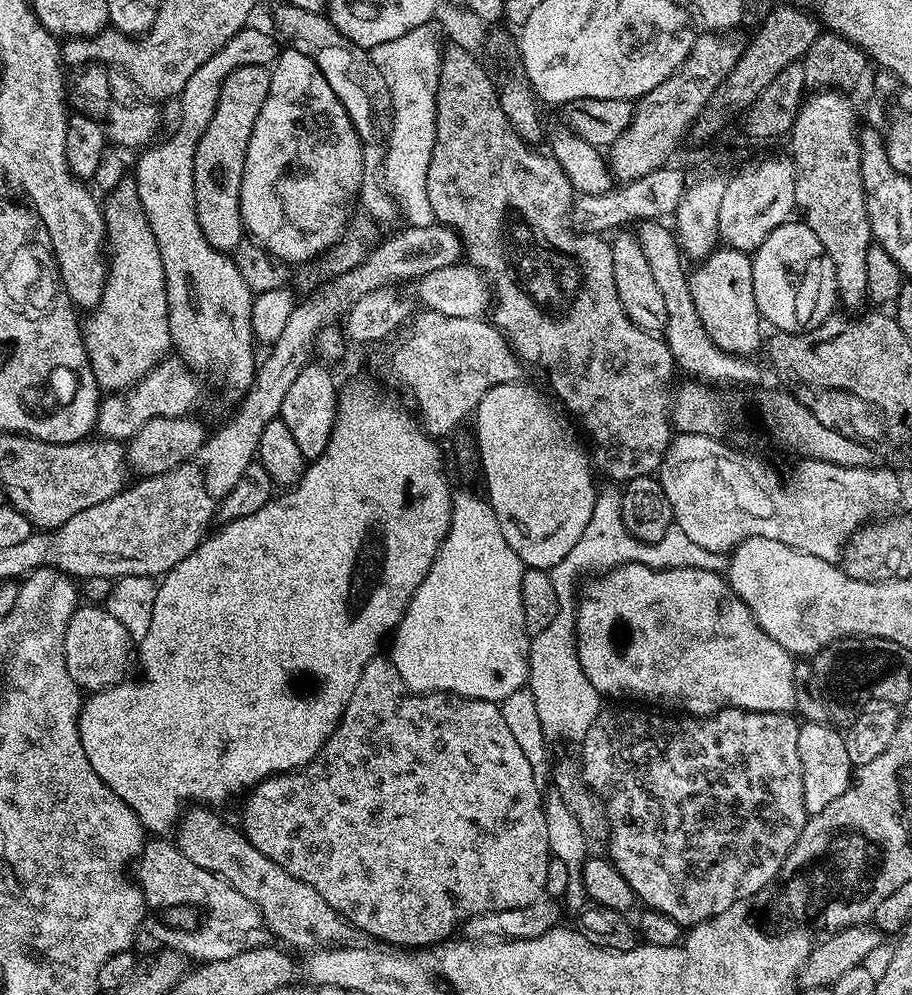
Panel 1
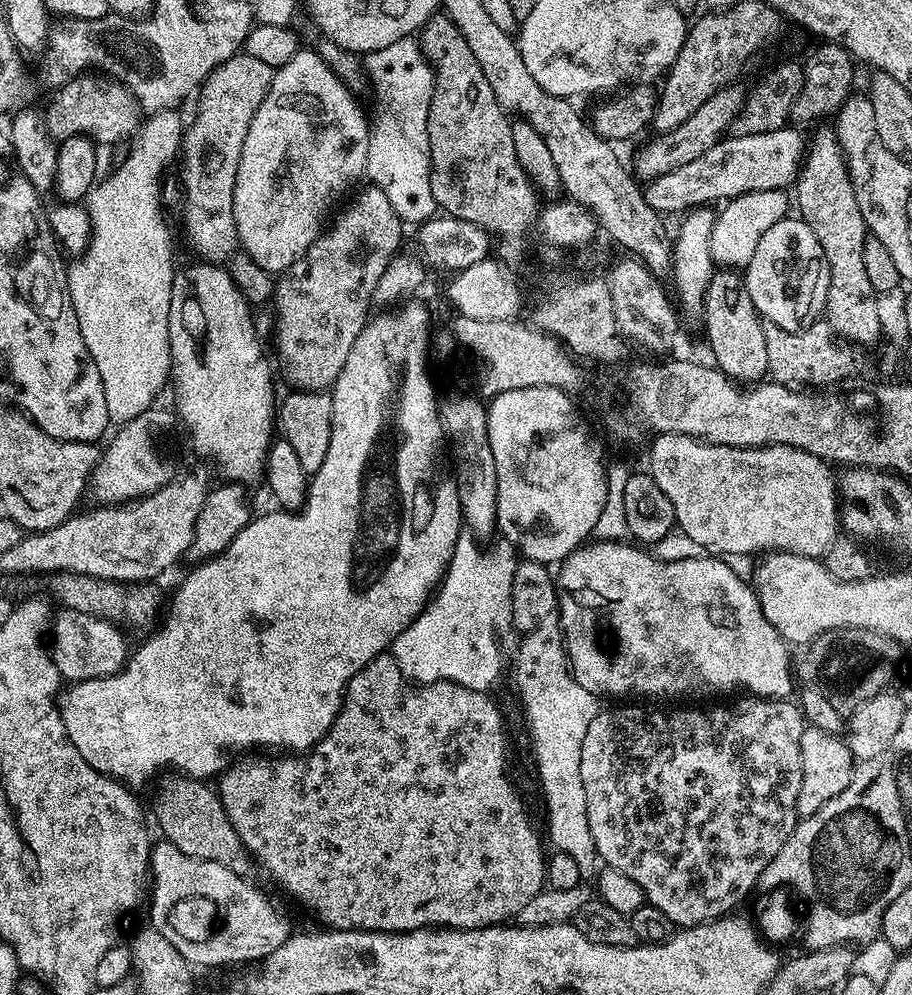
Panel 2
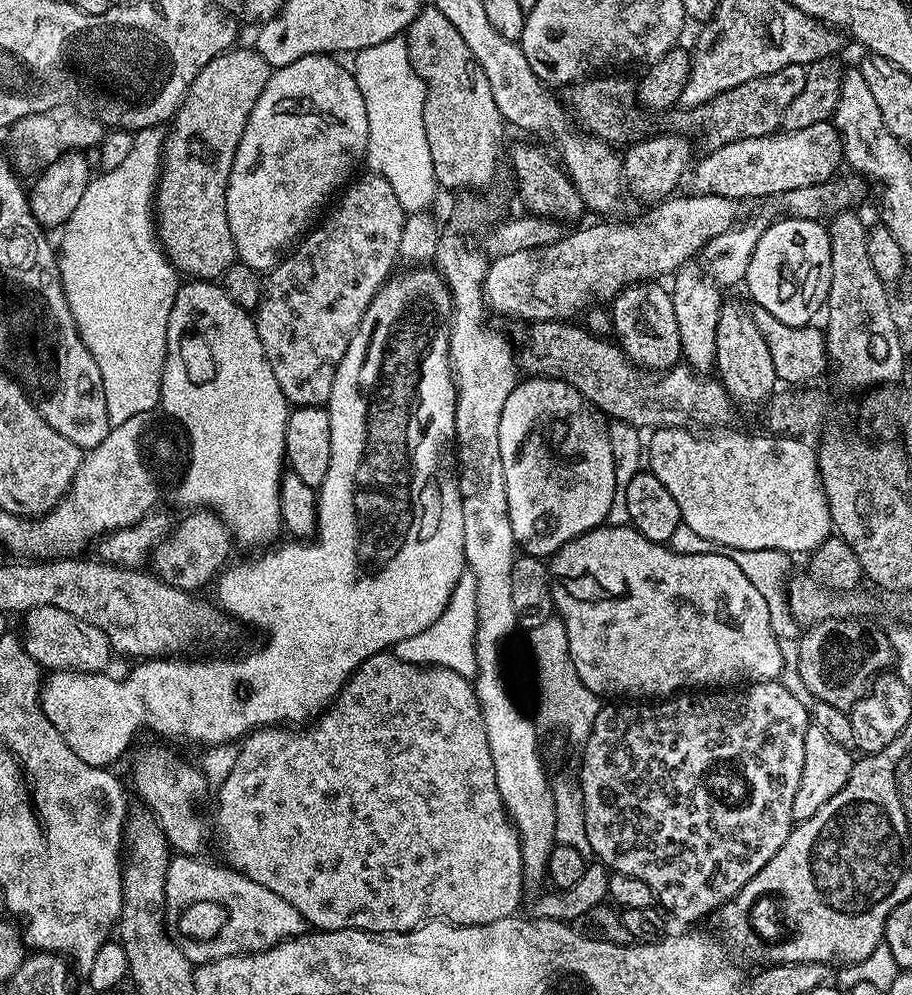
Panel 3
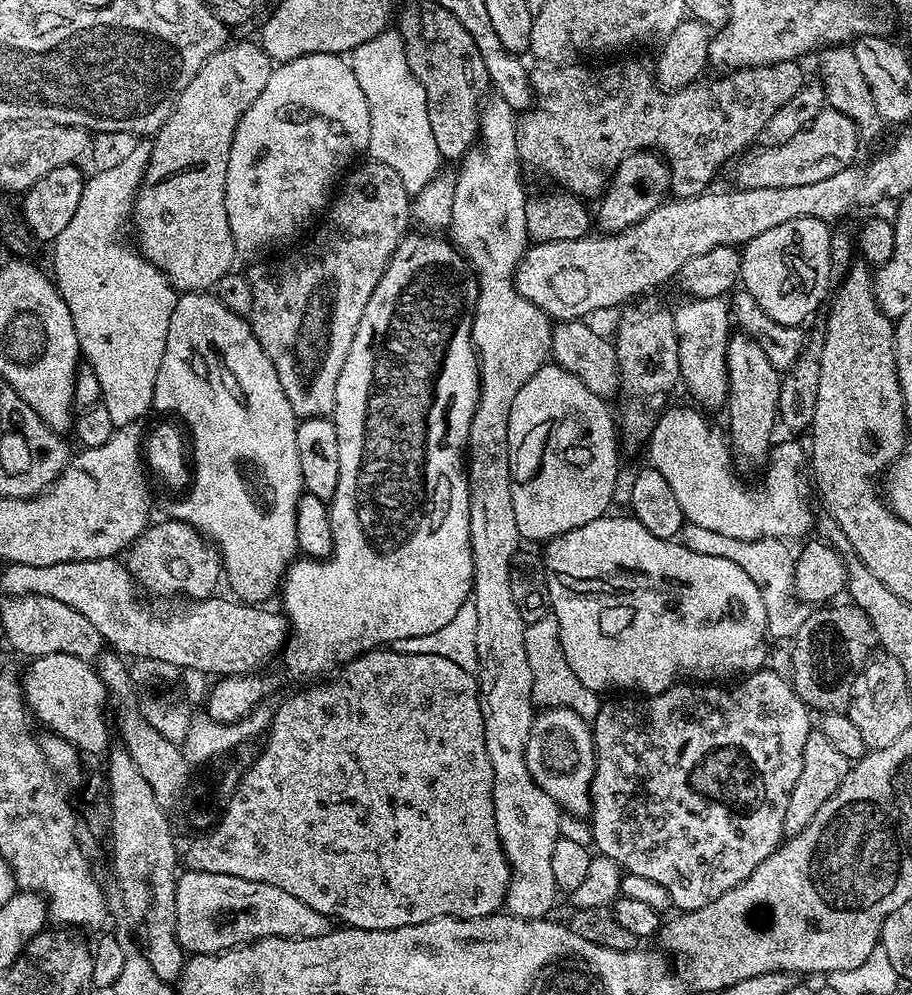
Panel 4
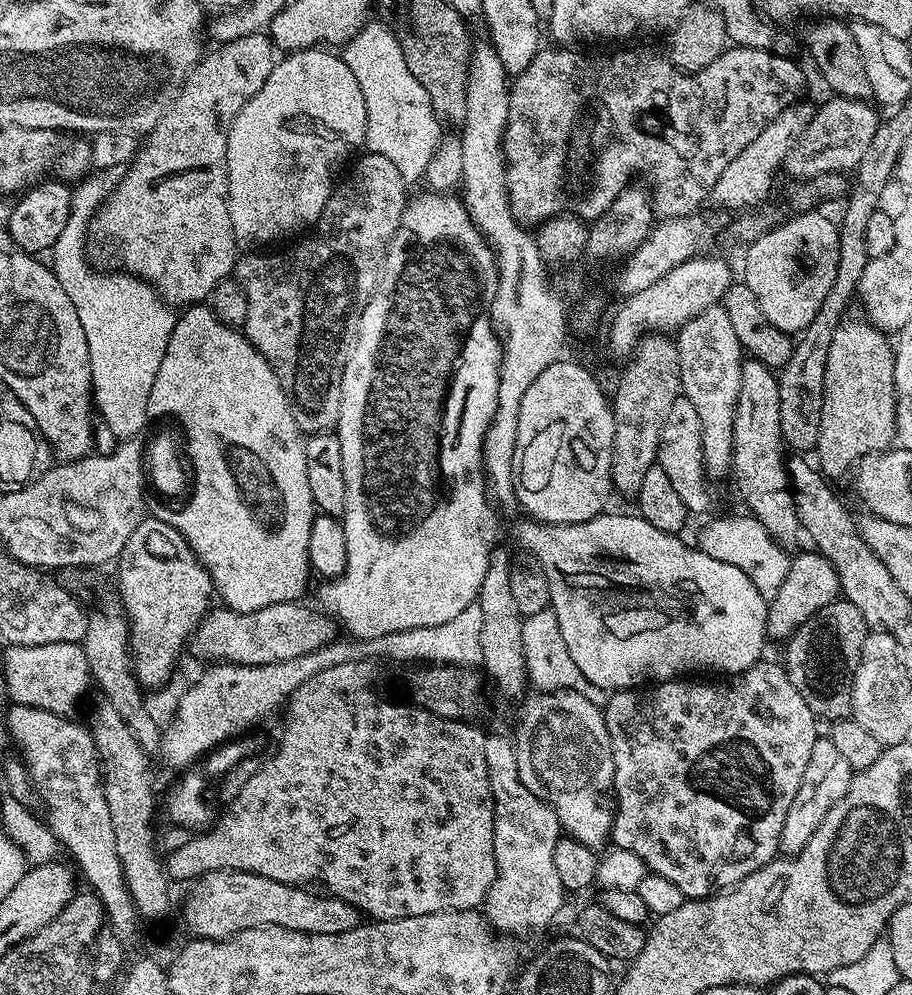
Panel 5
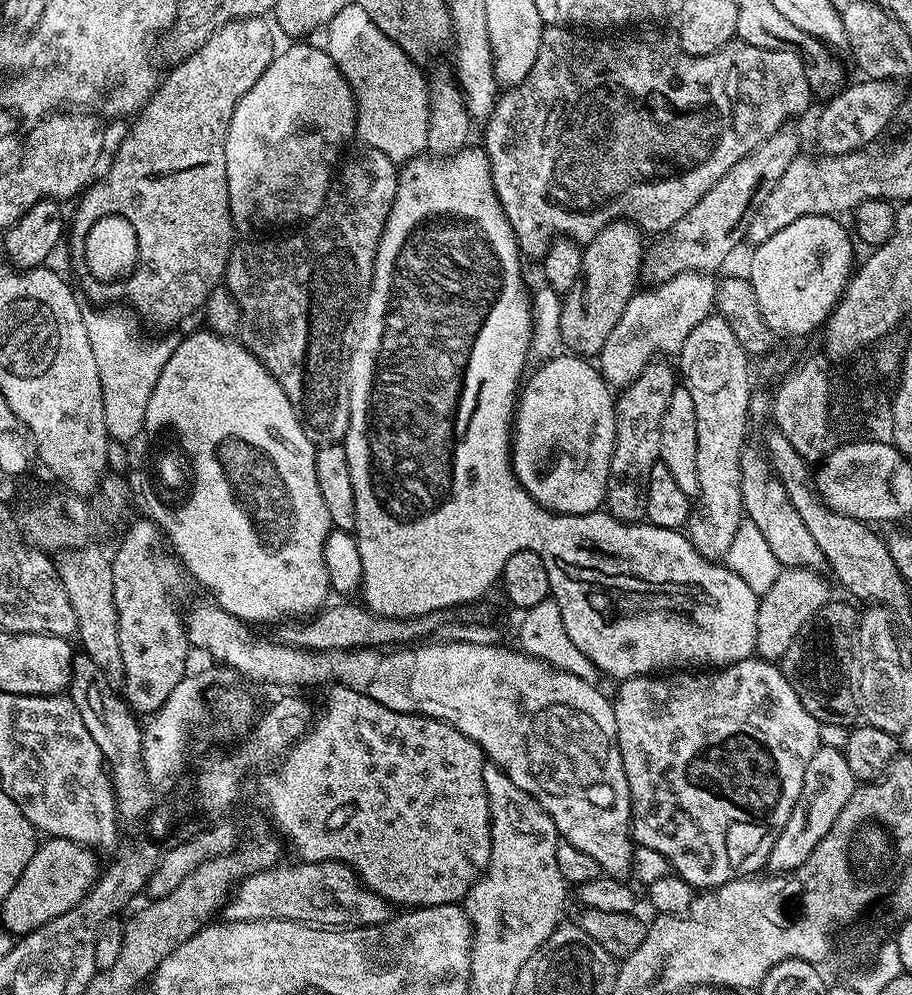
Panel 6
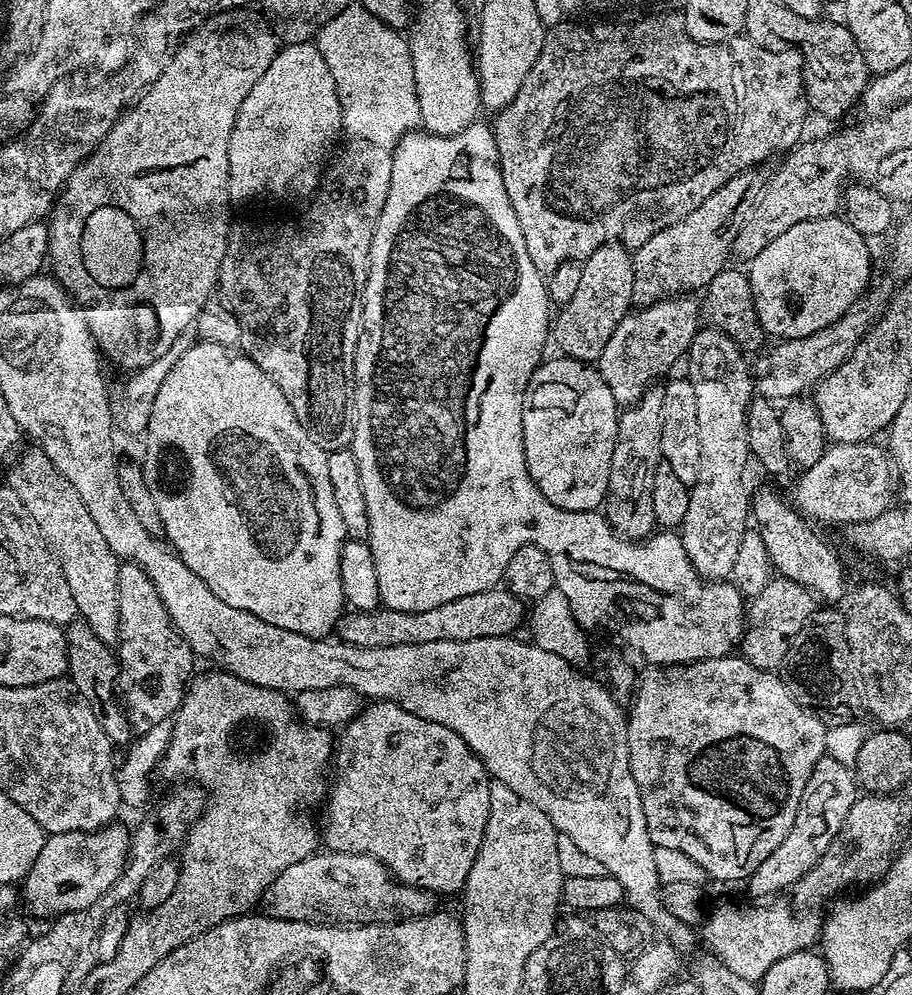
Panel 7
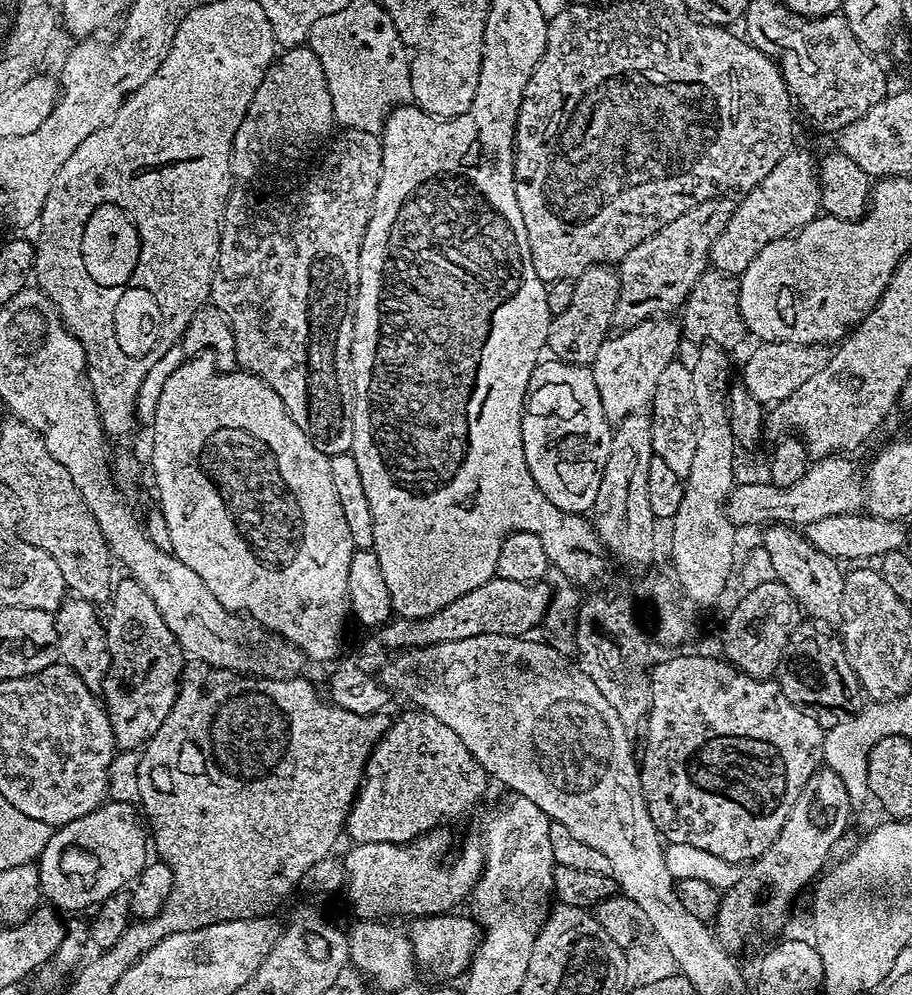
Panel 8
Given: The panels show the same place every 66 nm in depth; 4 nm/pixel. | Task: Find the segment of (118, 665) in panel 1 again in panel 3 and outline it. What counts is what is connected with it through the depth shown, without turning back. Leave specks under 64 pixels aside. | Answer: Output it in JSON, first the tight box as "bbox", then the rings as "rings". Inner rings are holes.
{"bbox":[23,606,114,672],"rings":[[[42,606],[30,610],[23,617],[25,650],[40,663],[41,669],[60,672],[104,672],[107,664],[114,657],[111,642],[98,630],[98,626],[90,626],[90,622],[82,622],[74,618],[74,614],[66,614],[66,610],[58,610],[50,606]]]}

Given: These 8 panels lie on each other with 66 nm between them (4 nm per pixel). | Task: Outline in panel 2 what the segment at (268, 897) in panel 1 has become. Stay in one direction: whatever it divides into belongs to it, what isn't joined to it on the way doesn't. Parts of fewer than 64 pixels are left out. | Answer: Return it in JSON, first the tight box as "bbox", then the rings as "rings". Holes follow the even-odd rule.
{"bbox":[156,774,254,877],"rings":[[[164,774],[159,777],[160,789],[156,792],[156,820],[160,823],[163,839],[168,840],[182,854],[190,858],[198,858],[206,862],[218,862],[218,866],[226,866],[234,870],[234,874],[242,877],[249,875],[248,871],[254,868],[254,861],[244,849],[244,844],[238,838],[230,818],[224,813],[224,804],[221,802],[215,787],[207,788],[209,785],[202,780],[193,780],[191,776],[183,774]]]}

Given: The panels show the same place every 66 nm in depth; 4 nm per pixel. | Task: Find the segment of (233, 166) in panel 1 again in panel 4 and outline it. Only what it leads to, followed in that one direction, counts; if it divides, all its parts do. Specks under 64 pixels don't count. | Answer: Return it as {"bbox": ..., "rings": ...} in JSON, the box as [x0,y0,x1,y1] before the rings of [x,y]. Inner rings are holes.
{"bbox":[131,40,274,293],"rings":[[[244,40],[241,44],[235,42],[229,43],[227,46],[219,48],[213,56],[211,56],[202,66],[202,70],[198,70],[198,74],[194,74],[194,78],[190,82],[190,86],[186,86],[186,90],[182,90],[176,97],[176,103],[172,106],[172,113],[168,121],[161,126],[159,132],[156,133],[152,140],[152,153],[150,154],[150,162],[148,169],[144,171],[144,182],[140,186],[139,192],[136,193],[136,200],[132,203],[132,219],[131,227],[136,232],[135,247],[140,255],[148,259],[149,262],[156,265],[158,270],[164,272],[165,278],[171,282],[172,287],[177,293],[185,292],[208,292],[217,282],[218,278],[222,278],[226,273],[233,271],[234,265],[237,263],[238,257],[234,250],[234,238],[230,234],[230,222],[226,218],[226,166],[230,162],[230,146],[234,142],[234,130],[238,126],[238,122],[242,118],[242,114],[246,114],[246,110],[254,102],[254,98],[258,98],[258,94],[262,94],[266,82],[270,82],[270,74],[272,73],[274,62],[264,53],[264,49],[259,43]]]}

